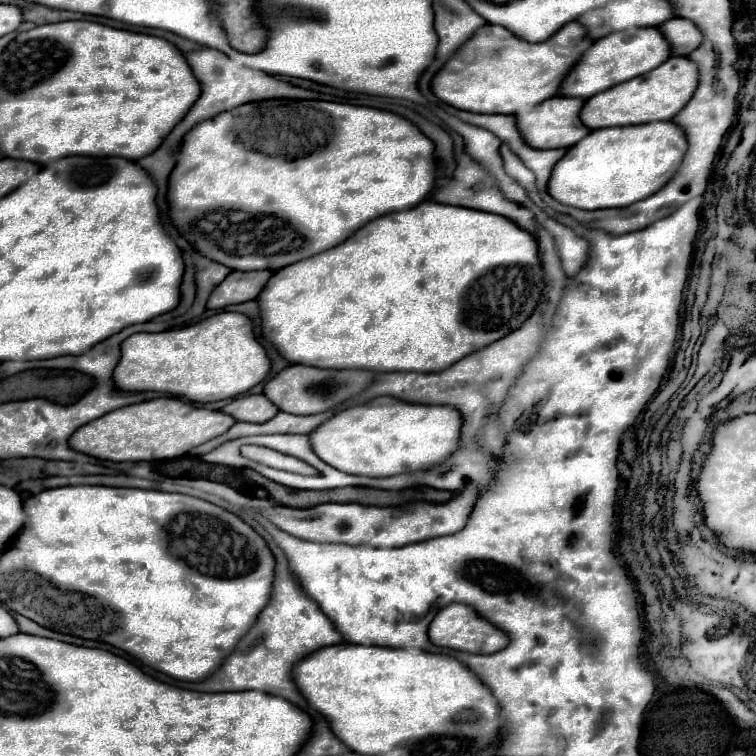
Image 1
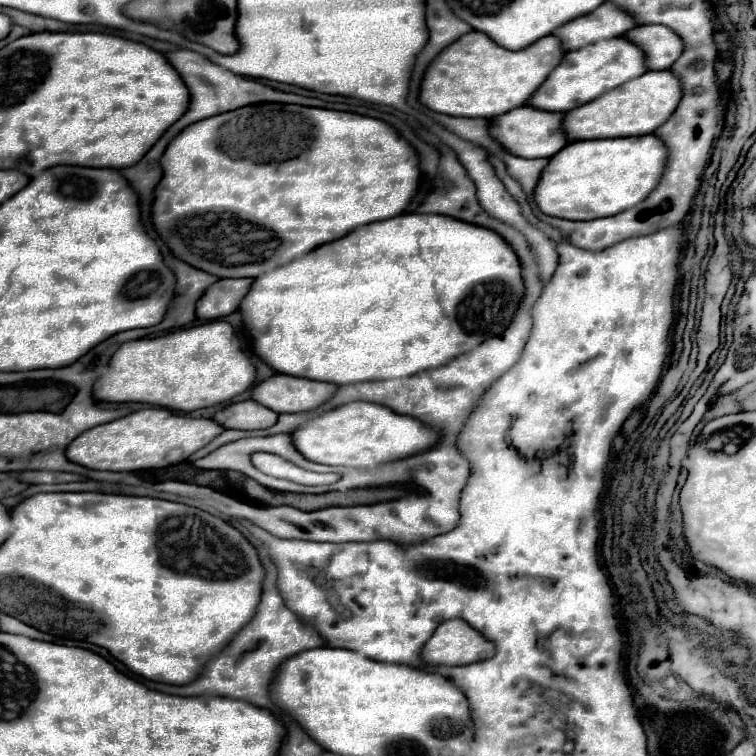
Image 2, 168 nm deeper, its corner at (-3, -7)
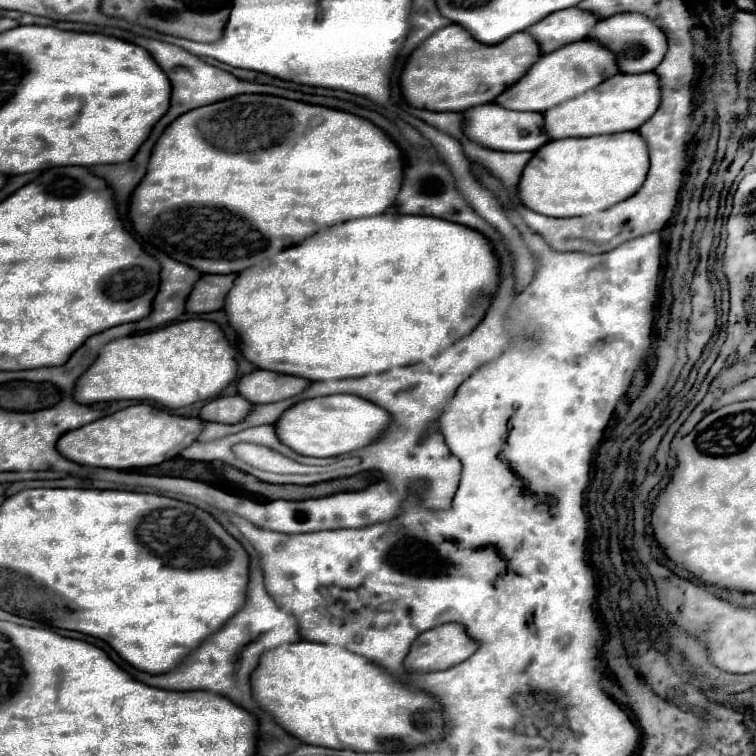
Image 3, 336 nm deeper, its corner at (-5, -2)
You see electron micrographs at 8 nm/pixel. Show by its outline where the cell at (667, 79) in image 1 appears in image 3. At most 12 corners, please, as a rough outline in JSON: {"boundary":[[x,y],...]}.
{"boundary":[[657,73],[615,75],[553,111],[553,139],[639,129],[661,105]]}

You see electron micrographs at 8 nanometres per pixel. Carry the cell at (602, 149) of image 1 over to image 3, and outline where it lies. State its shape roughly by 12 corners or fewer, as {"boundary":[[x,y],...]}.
{"boundary":[[637,131],[555,139],[519,195],[547,217],[629,199],[649,171]]}

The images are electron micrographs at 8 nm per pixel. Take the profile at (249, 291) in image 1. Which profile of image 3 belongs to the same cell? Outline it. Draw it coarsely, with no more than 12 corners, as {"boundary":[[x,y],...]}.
{"boundary":[[203,275],[187,299],[187,313],[225,305],[237,275]]}

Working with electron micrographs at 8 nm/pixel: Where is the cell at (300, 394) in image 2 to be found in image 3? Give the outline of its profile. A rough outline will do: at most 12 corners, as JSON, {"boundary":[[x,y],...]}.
{"boundary":[[257,369],[237,383],[247,401],[277,403],[307,389],[301,377]]}

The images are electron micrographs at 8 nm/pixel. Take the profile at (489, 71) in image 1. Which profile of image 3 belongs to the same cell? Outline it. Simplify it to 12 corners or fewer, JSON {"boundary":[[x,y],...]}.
{"boundary":[[461,25],[417,47],[411,107],[493,103],[543,57],[531,33],[497,45]]}

